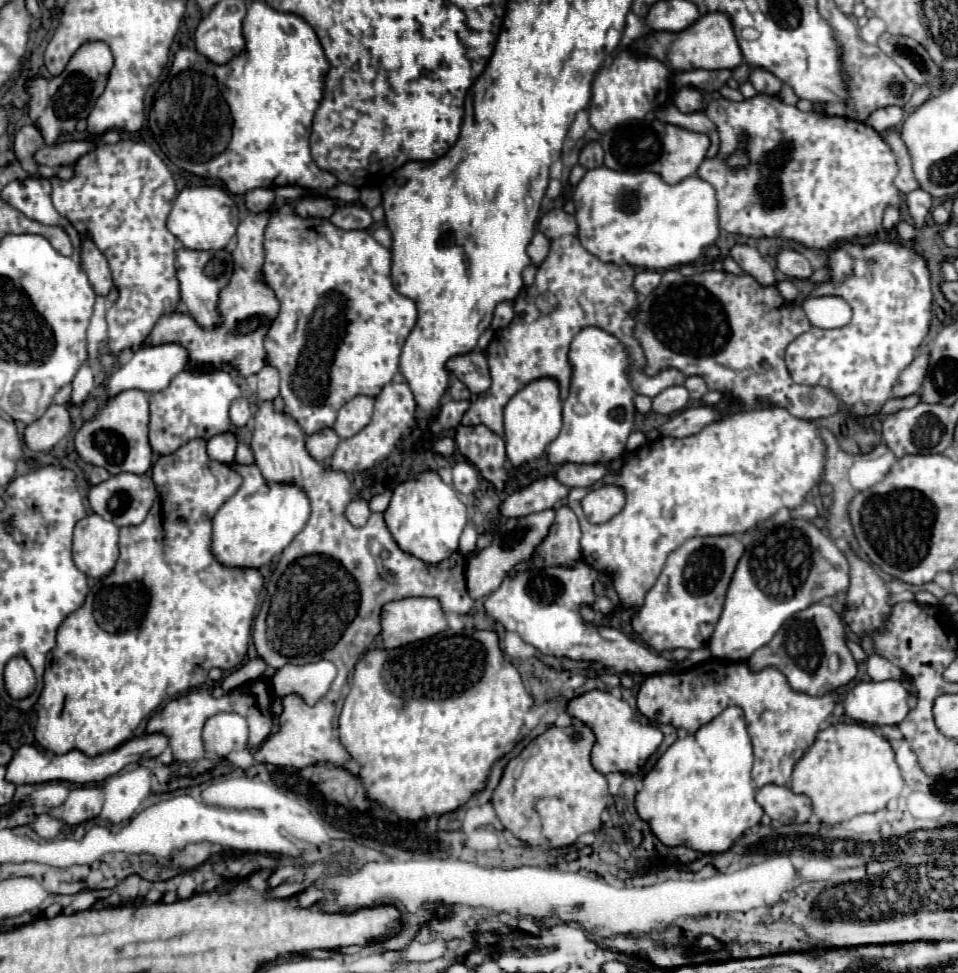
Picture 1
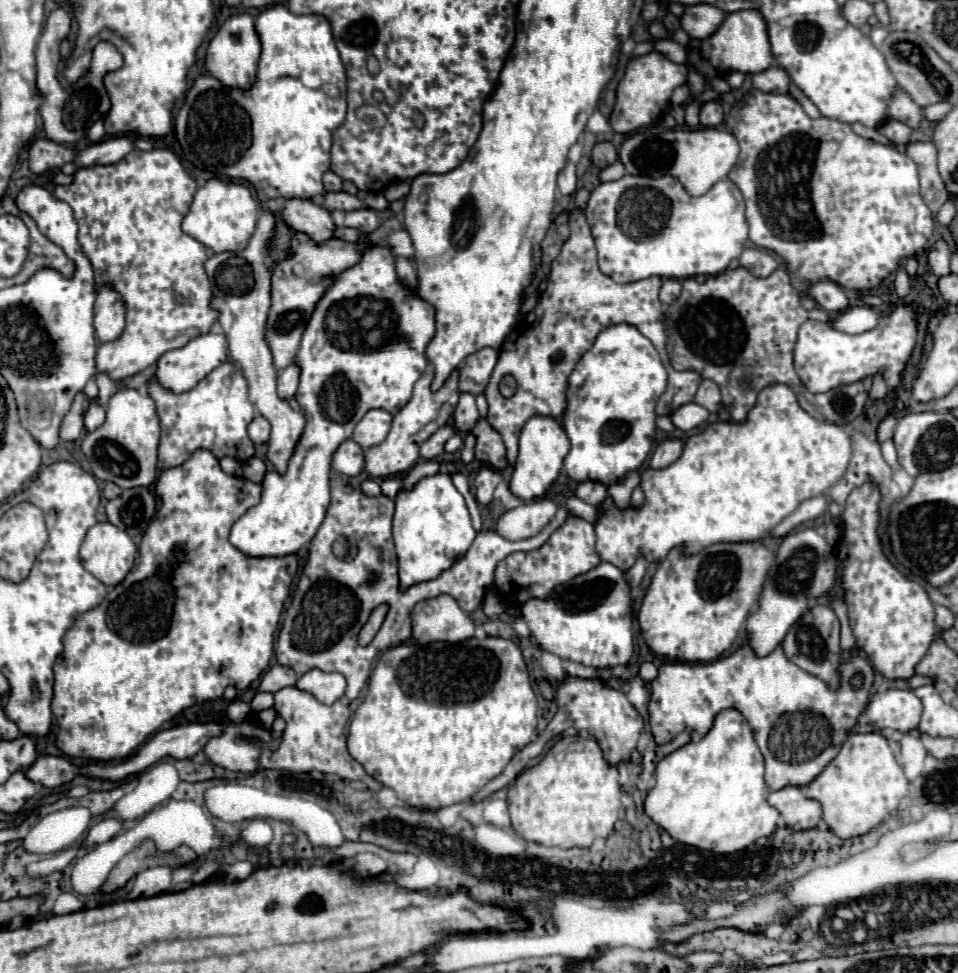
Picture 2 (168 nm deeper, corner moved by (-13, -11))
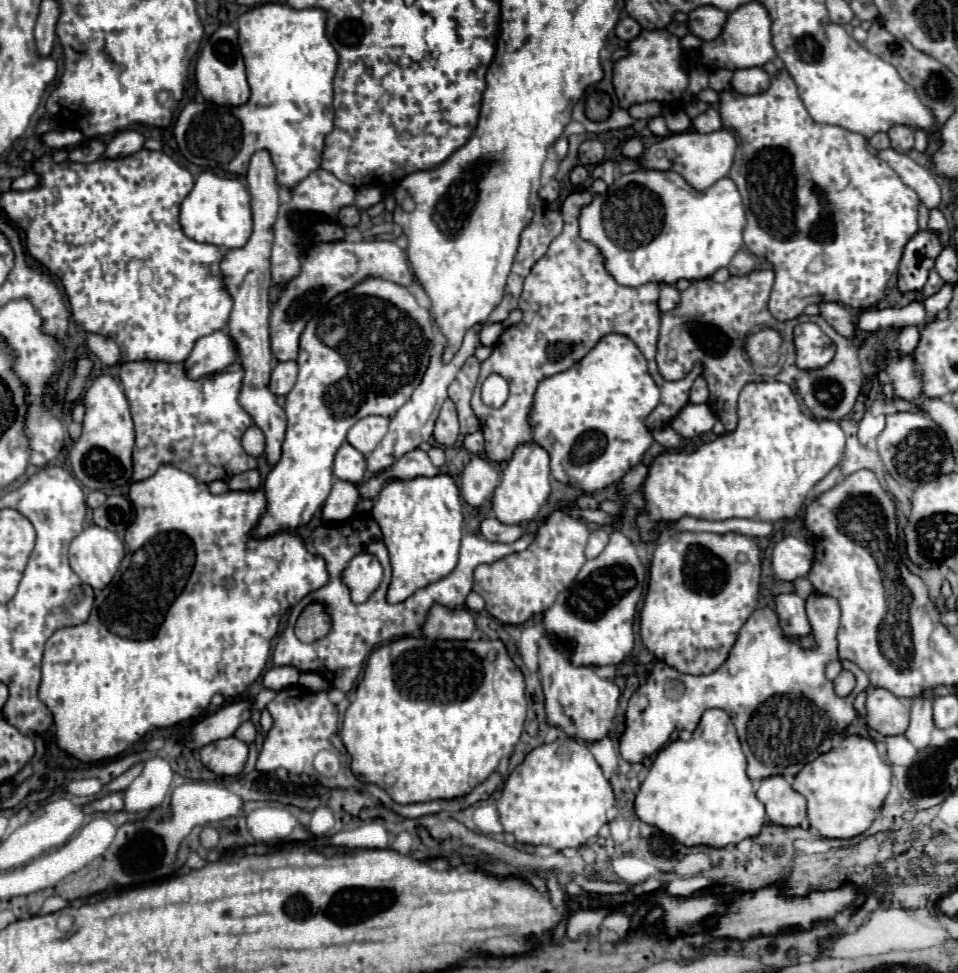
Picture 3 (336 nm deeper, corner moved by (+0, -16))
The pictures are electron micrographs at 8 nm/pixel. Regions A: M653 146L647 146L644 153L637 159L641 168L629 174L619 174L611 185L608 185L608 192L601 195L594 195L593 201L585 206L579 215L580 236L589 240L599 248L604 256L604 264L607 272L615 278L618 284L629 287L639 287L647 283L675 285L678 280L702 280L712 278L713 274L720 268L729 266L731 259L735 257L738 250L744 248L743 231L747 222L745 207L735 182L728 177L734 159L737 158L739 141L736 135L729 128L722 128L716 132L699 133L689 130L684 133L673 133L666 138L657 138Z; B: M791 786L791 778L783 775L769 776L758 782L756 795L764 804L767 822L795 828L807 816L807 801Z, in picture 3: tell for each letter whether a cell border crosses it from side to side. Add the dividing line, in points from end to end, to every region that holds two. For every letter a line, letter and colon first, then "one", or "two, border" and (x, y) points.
A: two, border (641, 168), (676, 171), (693, 187), (699, 190), (705, 189), (721, 177), (727, 177)
B: one

